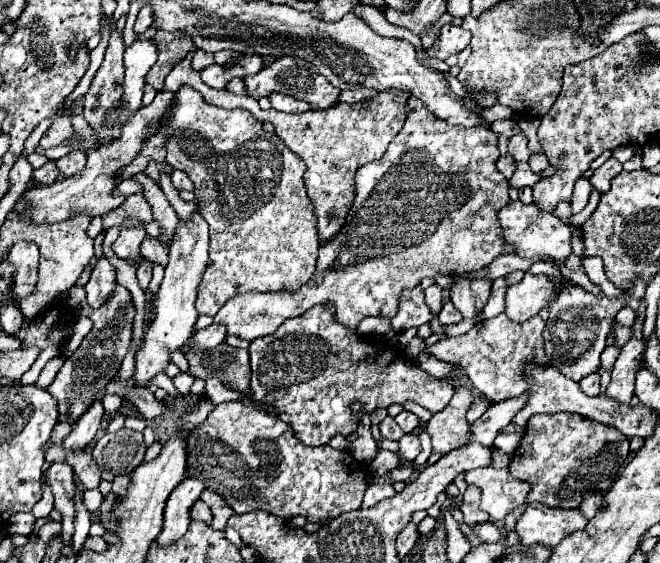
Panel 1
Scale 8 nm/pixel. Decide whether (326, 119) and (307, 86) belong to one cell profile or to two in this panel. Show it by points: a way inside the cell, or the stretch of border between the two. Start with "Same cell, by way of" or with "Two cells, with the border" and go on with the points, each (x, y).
Two cells, with the border (313, 110), (326, 110), (332, 108), (337, 103)

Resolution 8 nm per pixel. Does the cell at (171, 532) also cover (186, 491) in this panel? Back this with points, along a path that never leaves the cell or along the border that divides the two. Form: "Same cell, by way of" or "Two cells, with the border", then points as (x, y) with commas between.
Same cell, by way of (181, 513)

